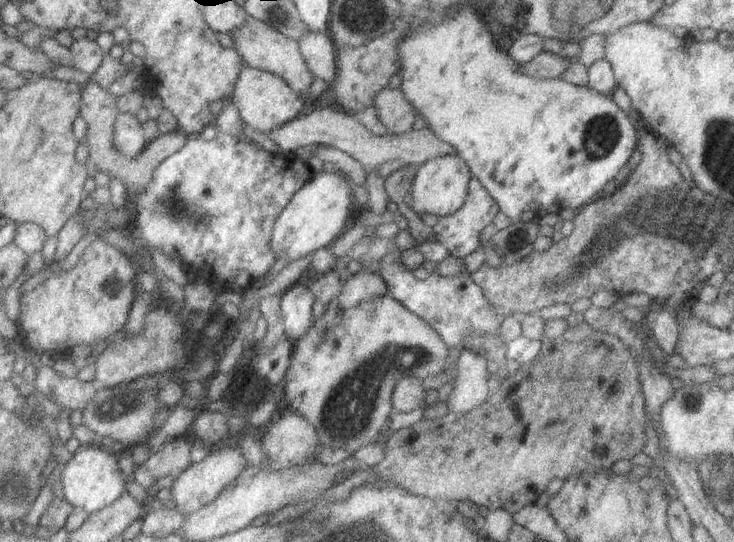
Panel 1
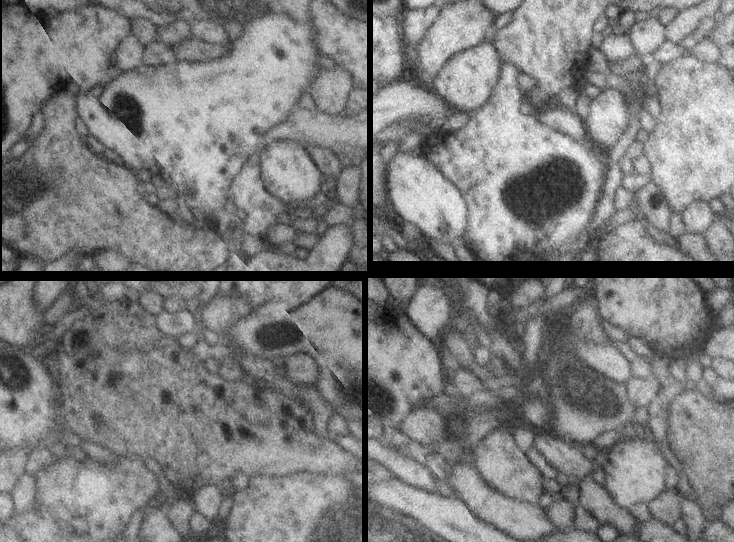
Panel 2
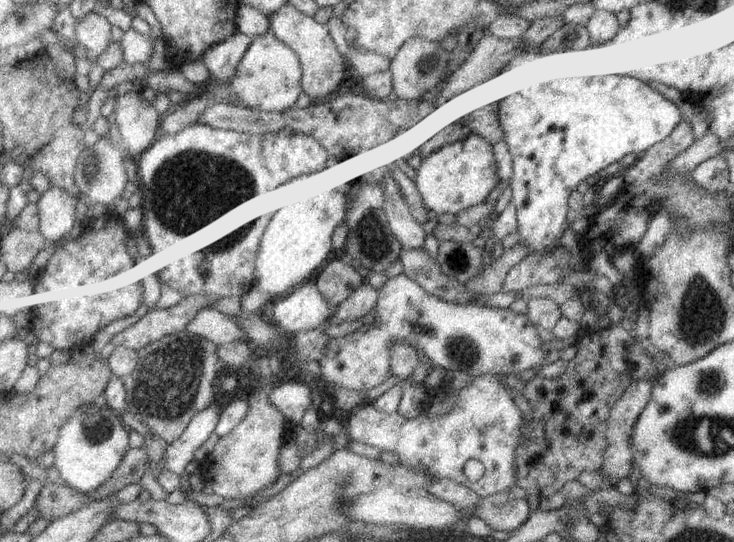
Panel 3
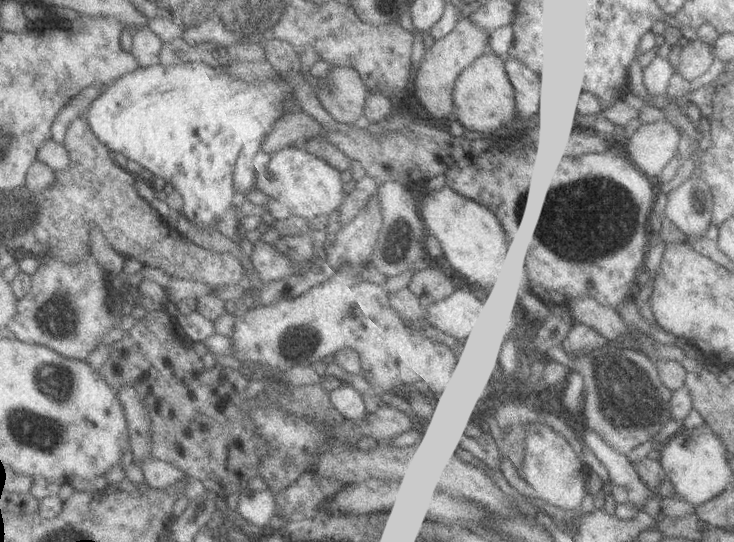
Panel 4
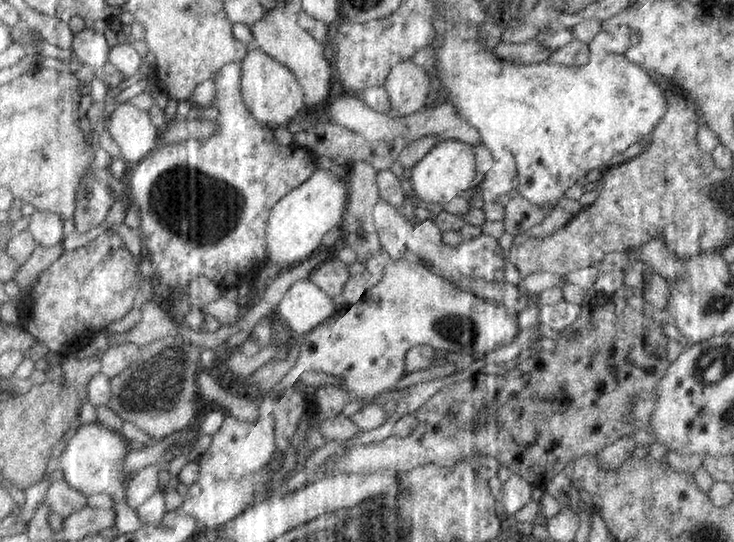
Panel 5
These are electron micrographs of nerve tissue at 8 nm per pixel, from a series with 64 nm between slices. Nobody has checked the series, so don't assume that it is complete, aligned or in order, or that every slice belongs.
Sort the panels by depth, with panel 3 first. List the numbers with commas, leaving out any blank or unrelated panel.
3, 4, 5, 2, 1

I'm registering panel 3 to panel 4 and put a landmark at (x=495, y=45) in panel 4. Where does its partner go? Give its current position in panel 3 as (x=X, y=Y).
(x=254, y=24)

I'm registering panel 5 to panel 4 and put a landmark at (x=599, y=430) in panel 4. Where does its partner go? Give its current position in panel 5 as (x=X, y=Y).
(x=187, y=418)

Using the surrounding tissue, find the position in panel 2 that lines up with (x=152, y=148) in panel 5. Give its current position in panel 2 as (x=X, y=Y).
(x=587, y=139)

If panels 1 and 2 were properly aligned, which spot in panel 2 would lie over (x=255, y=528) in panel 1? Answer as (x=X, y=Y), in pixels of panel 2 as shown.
(x=452, y=503)

